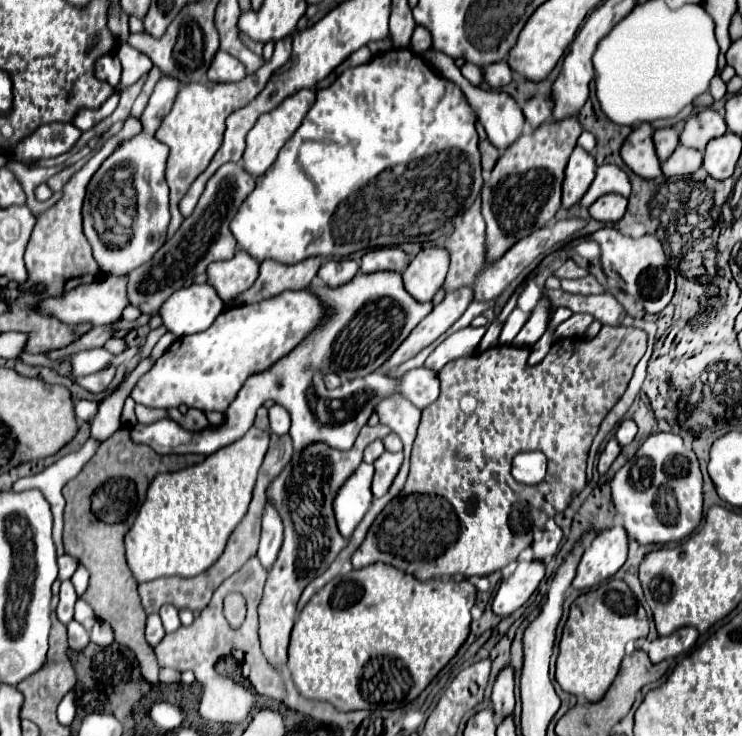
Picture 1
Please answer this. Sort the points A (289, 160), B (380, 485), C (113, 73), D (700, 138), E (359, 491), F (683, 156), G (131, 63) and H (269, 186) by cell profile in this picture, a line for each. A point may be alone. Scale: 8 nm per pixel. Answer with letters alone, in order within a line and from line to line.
A H
B
C
D
E
F
G

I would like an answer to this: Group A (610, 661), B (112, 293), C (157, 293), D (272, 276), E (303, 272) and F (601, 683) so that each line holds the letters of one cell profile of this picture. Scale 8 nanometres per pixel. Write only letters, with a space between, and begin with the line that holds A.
A F
B
C
D E

